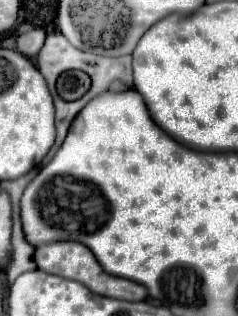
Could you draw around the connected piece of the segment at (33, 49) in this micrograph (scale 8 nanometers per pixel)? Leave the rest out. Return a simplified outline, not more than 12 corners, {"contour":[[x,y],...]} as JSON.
{"contour":[[44,28],[20,34],[16,50],[28,58],[40,52]]}

